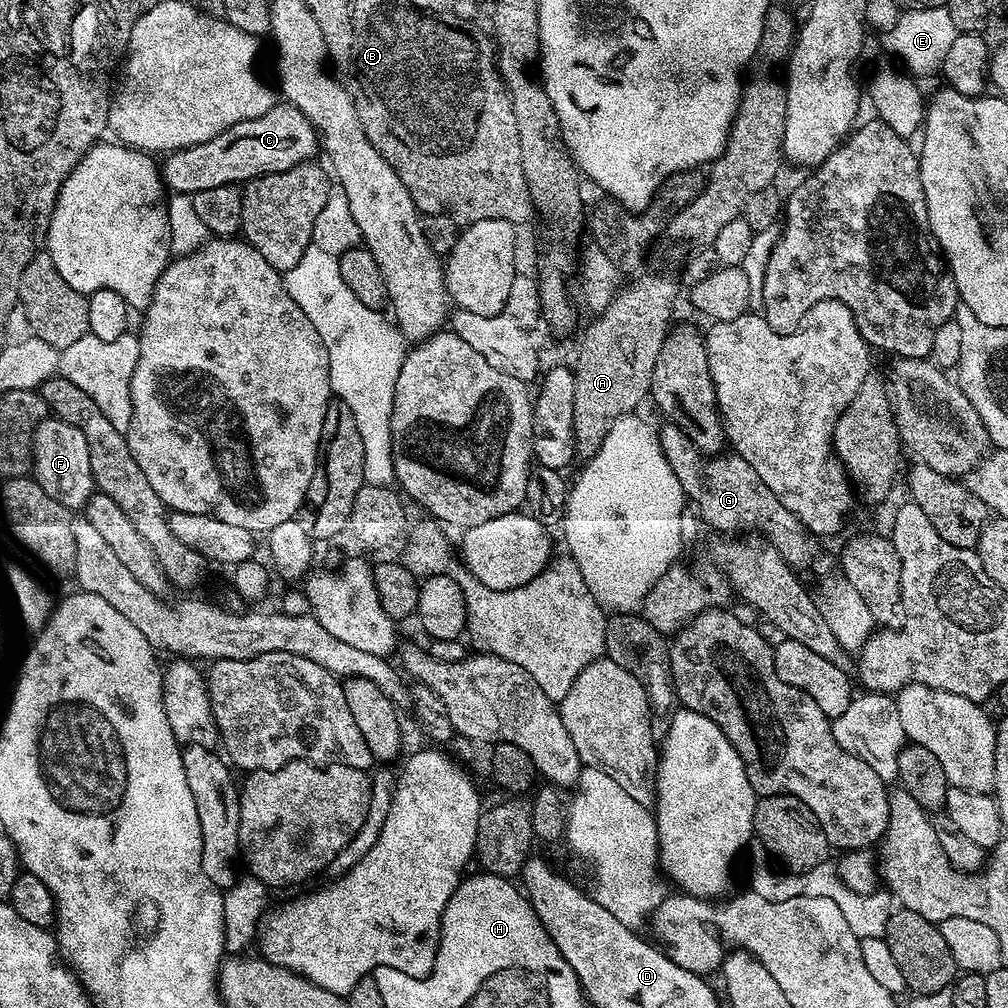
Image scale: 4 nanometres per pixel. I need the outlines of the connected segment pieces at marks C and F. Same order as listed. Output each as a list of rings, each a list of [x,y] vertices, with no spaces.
[[[277,102],[262,118],[250,118],[222,130],[218,138],[195,144],[189,148],[177,148],[163,161],[162,175],[165,185],[173,193],[194,193],[211,190],[214,186],[243,185],[249,180],[271,172],[290,170],[295,164],[311,161],[317,148],[318,133],[304,117],[302,110],[287,102]]]
[[[46,418],[37,426],[32,443],[32,472],[46,494],[69,510],[83,509],[98,488],[92,477],[90,446],[86,444],[86,434],[65,420]]]

